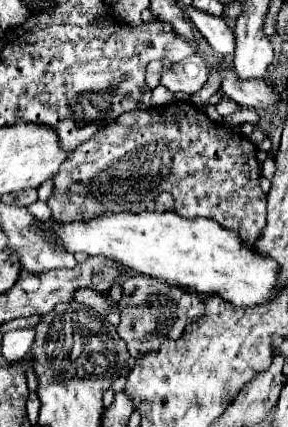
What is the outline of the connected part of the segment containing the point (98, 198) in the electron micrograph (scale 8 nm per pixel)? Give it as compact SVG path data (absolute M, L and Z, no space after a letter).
M172 101L166 107L124 113L68 155L62 171L54 177L54 191L48 199L48 207L54 221L68 223L72 219L92 219L92 215L104 211L144 211L146 203L152 203L160 193L168 191L174 197L174 211L178 215L212 219L236 231L244 243L254 243L266 227L266 195L258 185L260 163L256 151L254 143L244 143L244 135L210 121L208 115L190 101Z

